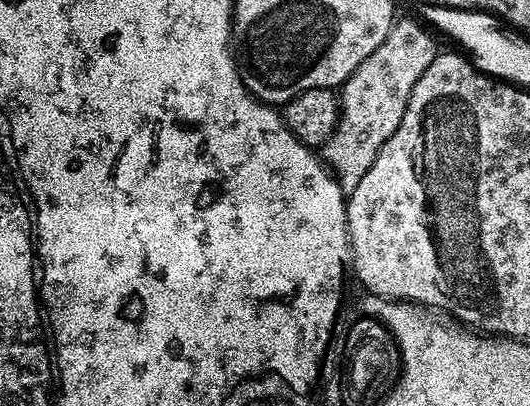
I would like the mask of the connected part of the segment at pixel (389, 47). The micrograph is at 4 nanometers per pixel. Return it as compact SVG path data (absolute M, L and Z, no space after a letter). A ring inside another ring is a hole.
M409 18L394 21L387 40L383 40L383 44L379 44L379 48L375 48L375 52L371 52L371 56L367 56L367 60L363 60L363 64L359 64L359 68L355 68L339 87L341 115L335 132L323 147L323 158L346 192L353 190L355 184L363 180L367 168L375 164L379 148L383 148L383 144L391 140L395 128L399 128L419 76L423 76L437 59L439 47L433 43L429 30L417 22Z

